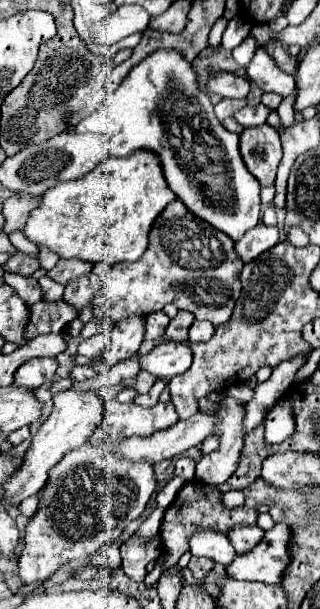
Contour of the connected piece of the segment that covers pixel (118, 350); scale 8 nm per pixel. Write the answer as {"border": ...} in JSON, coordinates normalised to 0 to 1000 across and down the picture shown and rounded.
{"border":[[[403,517],[384,527],[366,527],[359,540],[347,544],[341,563],[316,576],[316,593],[347,603],[397,586],[409,586],[453,550],[453,517]]]}

